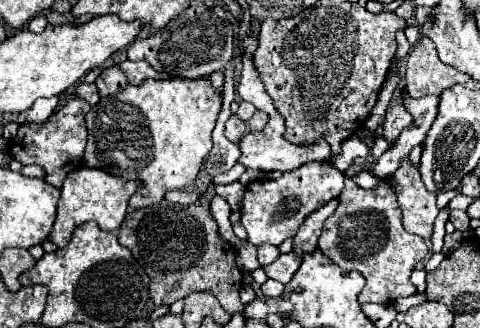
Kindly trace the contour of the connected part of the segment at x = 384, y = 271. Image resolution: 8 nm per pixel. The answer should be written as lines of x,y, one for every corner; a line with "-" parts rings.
345,175
345,191
339,195
339,205
335,213
329,215
323,225
323,233
319,237
319,249
329,261
339,265
343,271
359,271
367,279
367,285
357,297
359,303
393,303
399,297
409,297
415,293
415,287
409,281
409,275
413,267
421,259
425,259
429,249
421,237
411,235
403,229
401,219
403,219
401,207
397,203
393,189
387,183
379,185
377,189
363,189
351,177

